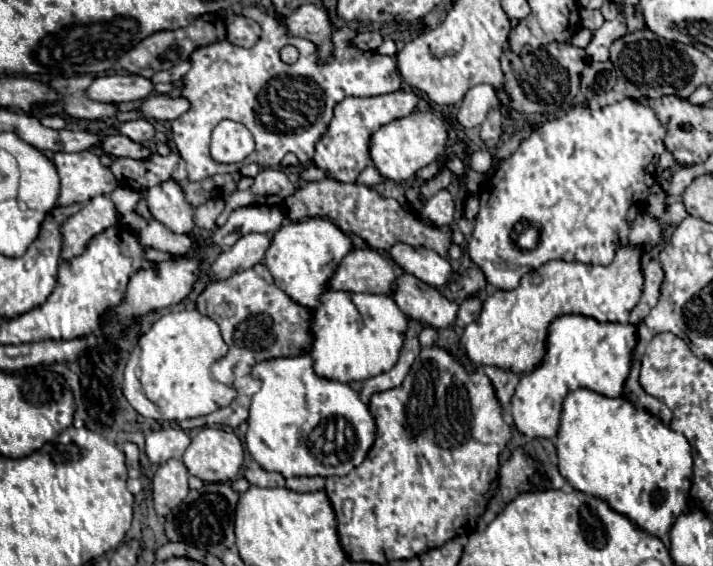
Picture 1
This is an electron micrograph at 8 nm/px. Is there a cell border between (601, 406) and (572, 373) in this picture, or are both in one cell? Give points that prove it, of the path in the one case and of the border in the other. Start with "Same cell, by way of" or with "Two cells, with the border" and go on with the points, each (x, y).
Two cells, with the border (553, 441), (559, 429), (562, 403), (570, 391), (585, 387), (610, 398), (622, 396)

